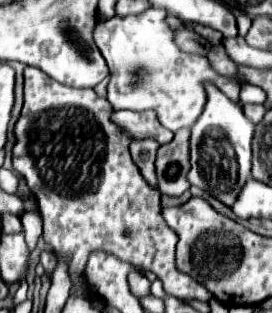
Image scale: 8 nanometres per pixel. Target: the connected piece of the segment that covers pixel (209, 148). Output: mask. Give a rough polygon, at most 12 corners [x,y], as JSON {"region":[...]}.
{"region":[[207,84],[189,182],[233,206],[251,178],[255,124]]}

